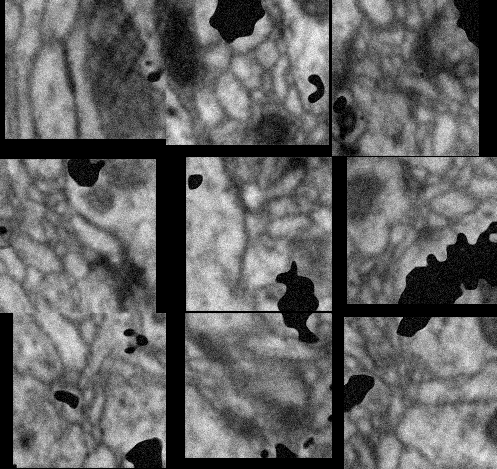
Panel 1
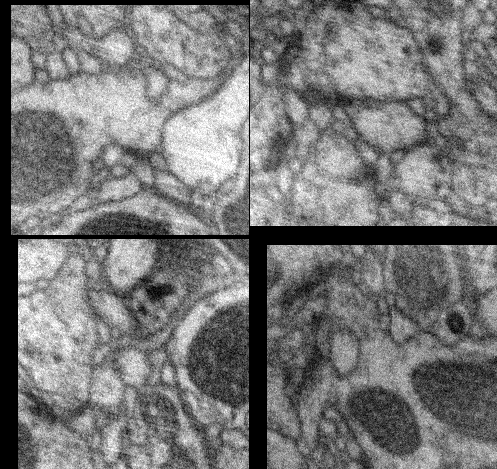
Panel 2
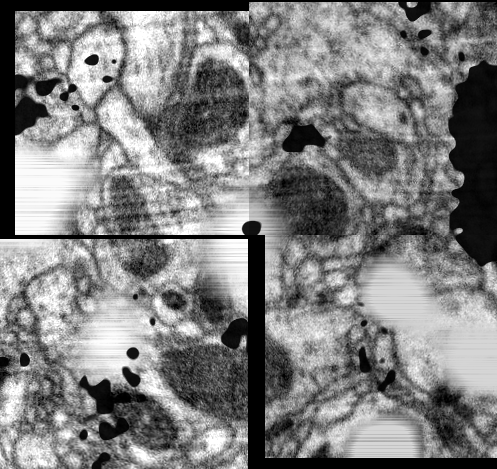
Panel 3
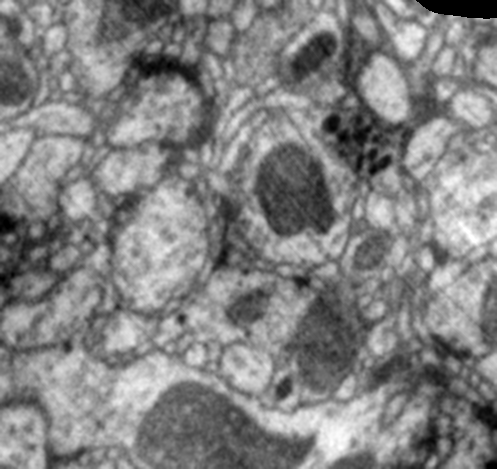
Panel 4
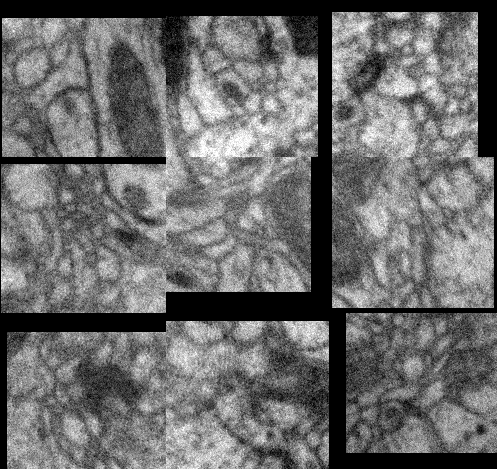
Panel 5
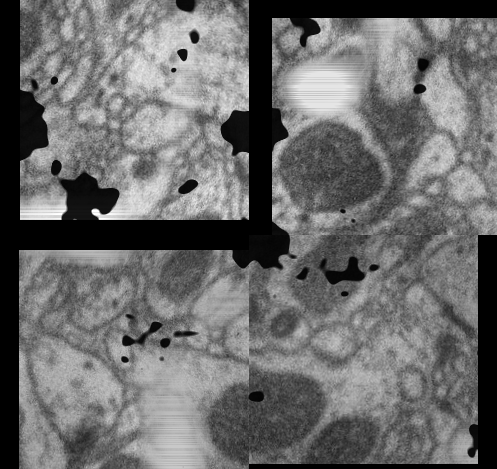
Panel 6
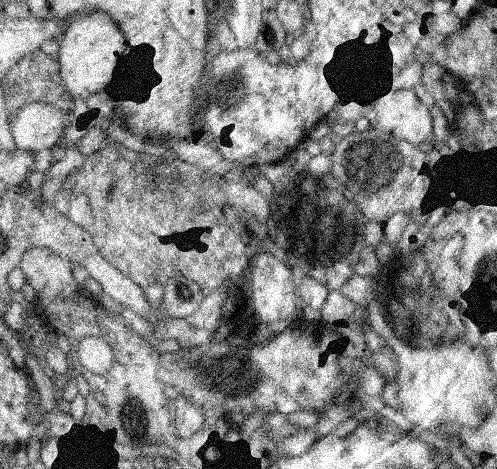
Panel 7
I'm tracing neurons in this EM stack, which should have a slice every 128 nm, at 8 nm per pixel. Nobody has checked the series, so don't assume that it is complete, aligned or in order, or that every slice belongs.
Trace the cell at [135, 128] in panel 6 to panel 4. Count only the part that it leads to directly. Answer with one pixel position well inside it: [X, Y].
[122, 171]

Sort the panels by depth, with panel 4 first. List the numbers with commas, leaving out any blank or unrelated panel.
4, 2, 6, 3, 7, 5, 1

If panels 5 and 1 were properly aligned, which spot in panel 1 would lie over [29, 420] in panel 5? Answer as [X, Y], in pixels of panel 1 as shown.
[37, 403]

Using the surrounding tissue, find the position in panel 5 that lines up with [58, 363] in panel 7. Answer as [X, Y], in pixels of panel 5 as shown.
[89, 448]

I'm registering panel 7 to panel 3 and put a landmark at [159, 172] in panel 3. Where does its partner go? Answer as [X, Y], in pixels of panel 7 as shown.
[156, 144]

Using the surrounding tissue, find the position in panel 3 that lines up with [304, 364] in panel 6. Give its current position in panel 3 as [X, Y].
[167, 340]

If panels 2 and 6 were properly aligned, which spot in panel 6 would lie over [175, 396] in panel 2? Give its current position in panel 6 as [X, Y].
[392, 213]

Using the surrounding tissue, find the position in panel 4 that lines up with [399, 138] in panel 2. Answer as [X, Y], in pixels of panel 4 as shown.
[112, 182]

